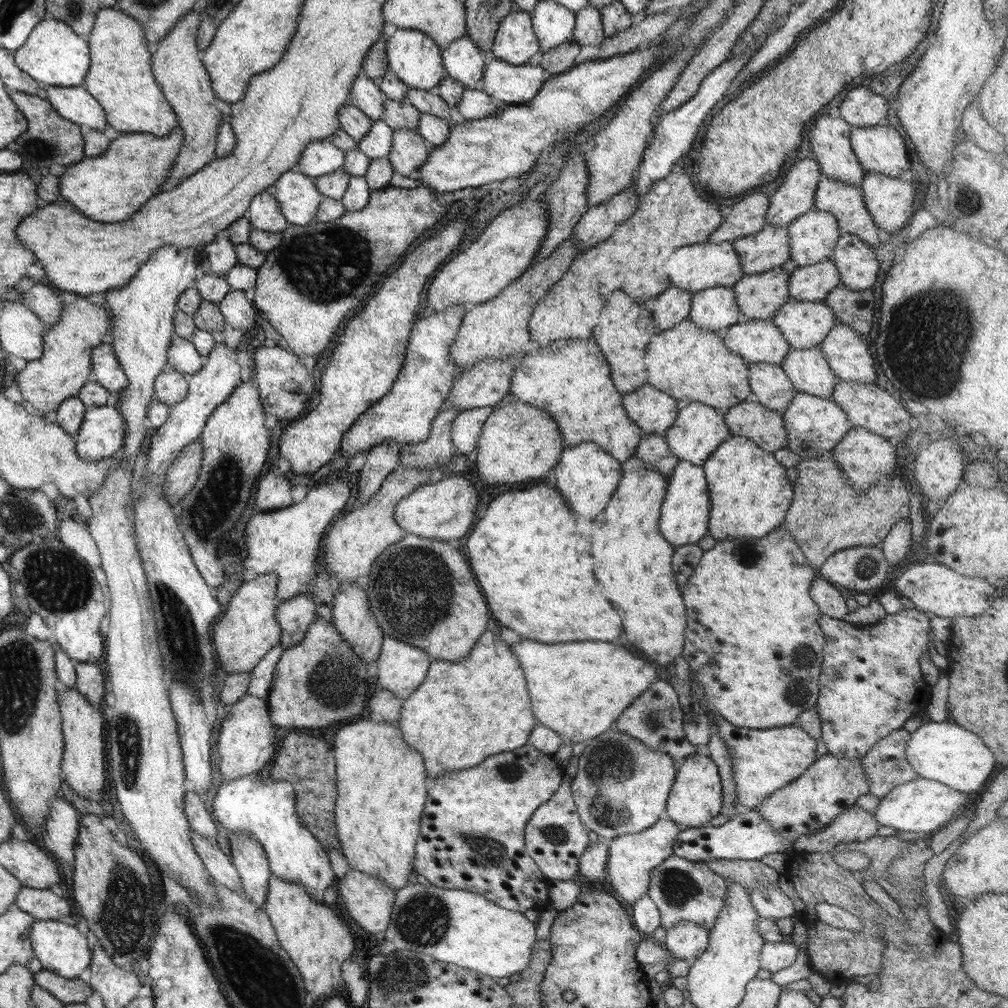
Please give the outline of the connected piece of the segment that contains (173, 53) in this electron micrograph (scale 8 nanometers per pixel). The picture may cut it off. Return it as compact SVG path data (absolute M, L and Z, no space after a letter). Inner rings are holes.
M190 11L186 13L169 33L152 48L152 70L154 77L161 86L170 106L178 115L180 127L183 130L184 144L181 146L178 162L176 162L169 178L163 186L164 190L173 189L183 180L192 177L198 170L204 168L216 159L217 137L219 136L222 114L214 106L216 93L210 88L209 72L204 68L204 62L198 60L197 33L204 15Z

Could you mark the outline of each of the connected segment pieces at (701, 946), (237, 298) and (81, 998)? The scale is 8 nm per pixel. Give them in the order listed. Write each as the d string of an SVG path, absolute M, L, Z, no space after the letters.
M682 922L672 929L666 929L666 933L664 946L674 957L690 960L706 953L709 945L709 932L706 929L694 923Z
M228 291L217 305L225 320L243 333L246 333L255 325L256 308L254 308L253 303L244 297L244 291Z
M42 969L33 974L38 986L44 988L63 1003L86 1002L95 990L79 978L66 978Z

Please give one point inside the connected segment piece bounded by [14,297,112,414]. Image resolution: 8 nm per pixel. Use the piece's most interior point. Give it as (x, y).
(65, 368)

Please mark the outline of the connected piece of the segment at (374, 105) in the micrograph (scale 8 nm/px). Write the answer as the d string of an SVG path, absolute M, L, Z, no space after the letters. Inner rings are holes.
M358 76L352 85L347 104L362 110L368 118L378 120L383 117L383 104L386 99L387 96L381 91L374 79Z

